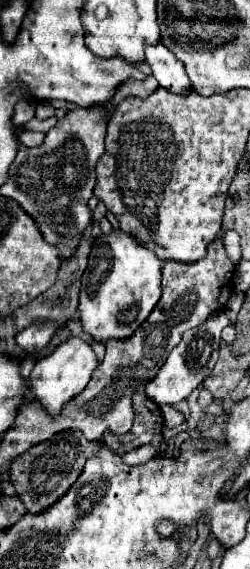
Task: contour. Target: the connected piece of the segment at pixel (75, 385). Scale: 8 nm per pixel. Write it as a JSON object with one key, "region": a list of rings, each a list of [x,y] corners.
{"region":[[[70,337],[68,341],[60,343],[50,355],[38,359],[38,363],[30,373],[28,397],[40,401],[52,415],[56,415],[66,401],[76,397],[88,385],[96,367],[98,367],[98,357],[92,351],[92,347],[80,337]]]}

